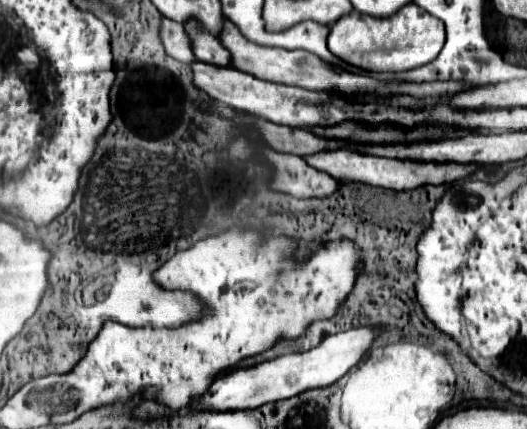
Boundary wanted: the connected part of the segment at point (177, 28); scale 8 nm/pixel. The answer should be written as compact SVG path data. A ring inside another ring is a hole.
M163 19L161 23L161 39L165 45L165 51L169 57L185 63L185 65L193 65L197 63L197 57L193 55L193 41L189 39L187 31L183 25Z

